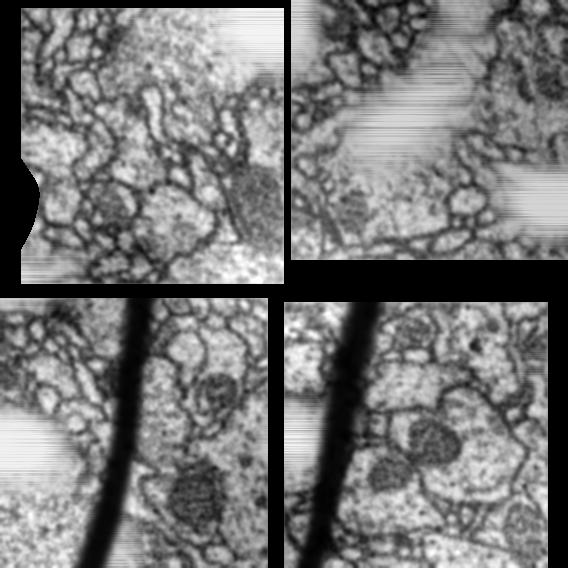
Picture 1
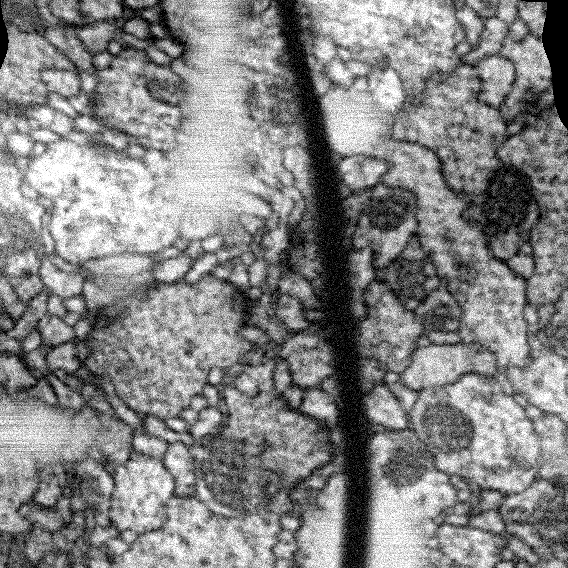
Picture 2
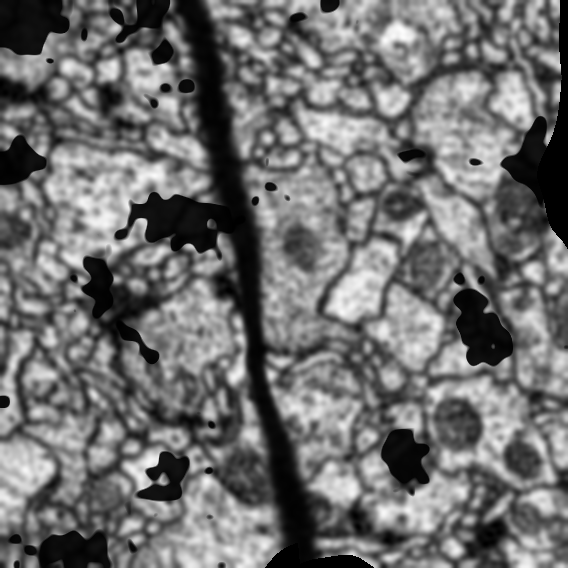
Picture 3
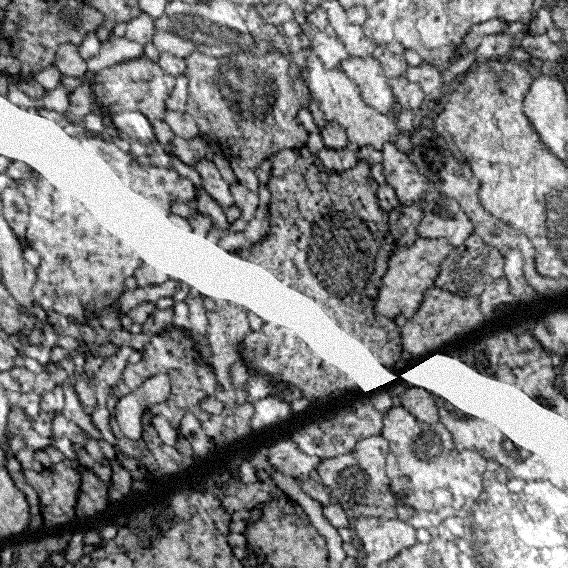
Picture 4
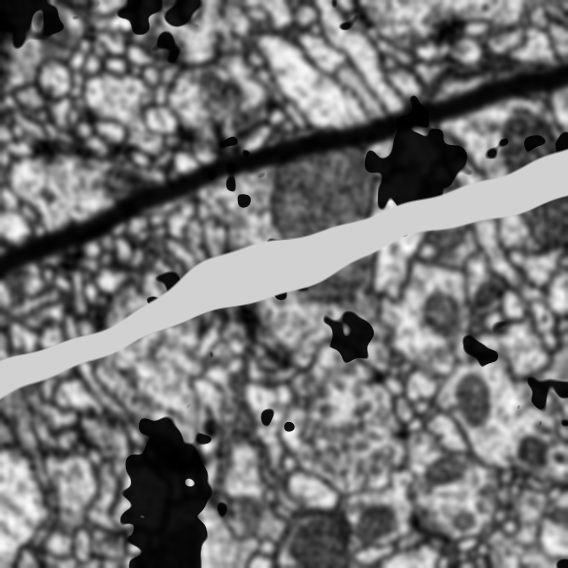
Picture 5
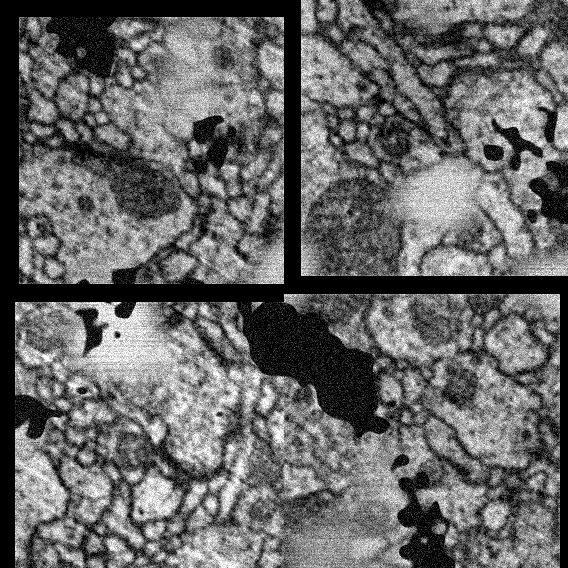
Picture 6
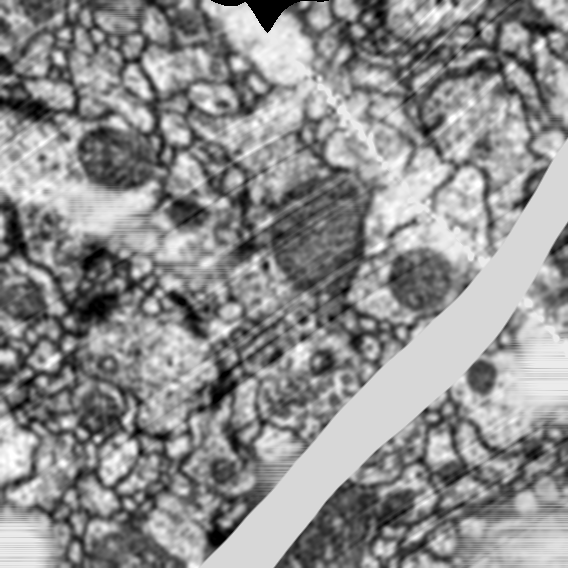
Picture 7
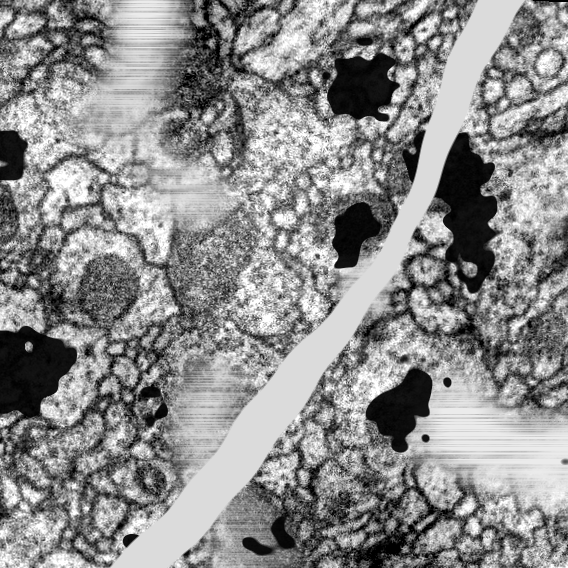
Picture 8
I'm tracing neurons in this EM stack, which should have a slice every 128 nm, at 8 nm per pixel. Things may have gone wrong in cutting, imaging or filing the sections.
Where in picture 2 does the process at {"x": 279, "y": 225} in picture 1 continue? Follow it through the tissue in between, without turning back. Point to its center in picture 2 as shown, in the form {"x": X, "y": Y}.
{"x": 243, "y": 472}

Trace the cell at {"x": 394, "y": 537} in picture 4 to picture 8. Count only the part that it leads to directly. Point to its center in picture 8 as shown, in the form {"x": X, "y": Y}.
{"x": 109, "y": 512}

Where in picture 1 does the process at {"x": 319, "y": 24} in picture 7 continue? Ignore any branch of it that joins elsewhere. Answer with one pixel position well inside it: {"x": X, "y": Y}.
{"x": 16, "y": 336}

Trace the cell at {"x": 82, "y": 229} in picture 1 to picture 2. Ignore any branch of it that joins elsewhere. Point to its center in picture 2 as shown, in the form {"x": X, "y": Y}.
{"x": 63, "y": 507}

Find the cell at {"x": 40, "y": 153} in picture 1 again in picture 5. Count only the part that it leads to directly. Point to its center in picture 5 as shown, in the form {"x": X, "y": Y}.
{"x": 76, "y": 484}

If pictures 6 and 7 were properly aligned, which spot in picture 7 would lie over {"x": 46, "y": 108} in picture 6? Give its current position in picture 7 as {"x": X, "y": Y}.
{"x": 5, "y": 70}

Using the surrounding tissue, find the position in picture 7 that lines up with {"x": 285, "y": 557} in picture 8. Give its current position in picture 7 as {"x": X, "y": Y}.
{"x": 308, "y": 555}

